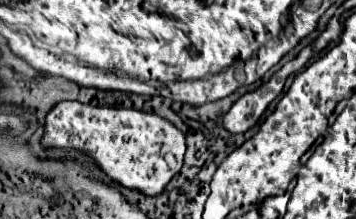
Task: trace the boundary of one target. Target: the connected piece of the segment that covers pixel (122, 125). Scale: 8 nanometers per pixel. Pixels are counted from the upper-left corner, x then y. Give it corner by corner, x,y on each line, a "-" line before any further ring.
60,102
46,116
46,134
42,144
74,146
78,150
86,150
100,164
100,168
122,186
140,190
146,196
158,196
182,168
182,158
186,152
186,132
178,130
170,120
150,112
128,108
98,108
82,102

